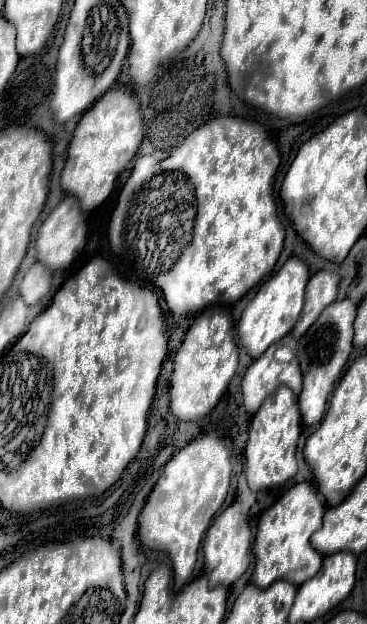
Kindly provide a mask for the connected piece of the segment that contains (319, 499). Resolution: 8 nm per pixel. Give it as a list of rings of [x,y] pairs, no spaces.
[[[298,482],[286,490],[278,502],[259,515],[258,534],[254,542],[256,566],[252,582],[260,588],[268,588],[278,578],[288,578],[296,586],[312,578],[322,566],[322,554],[310,546],[310,536],[322,526],[322,516],[326,512],[324,496],[310,482]]]

